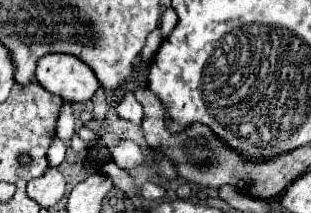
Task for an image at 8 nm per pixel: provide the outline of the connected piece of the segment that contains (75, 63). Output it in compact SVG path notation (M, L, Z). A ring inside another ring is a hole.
M62 53L44 55L38 61L36 79L46 91L60 95L70 103L84 103L92 99L100 87L94 71L86 63L74 55Z

